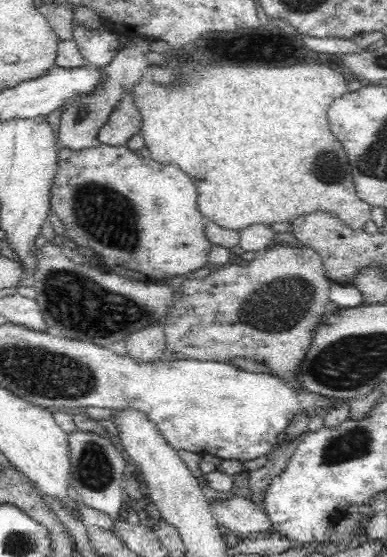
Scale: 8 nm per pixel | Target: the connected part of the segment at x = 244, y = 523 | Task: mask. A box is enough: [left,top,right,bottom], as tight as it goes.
[211,496,273,540]

